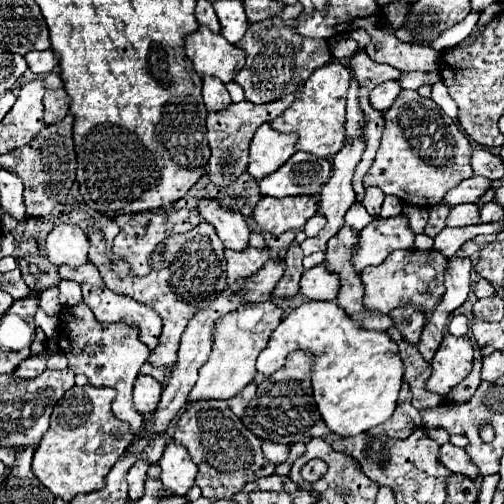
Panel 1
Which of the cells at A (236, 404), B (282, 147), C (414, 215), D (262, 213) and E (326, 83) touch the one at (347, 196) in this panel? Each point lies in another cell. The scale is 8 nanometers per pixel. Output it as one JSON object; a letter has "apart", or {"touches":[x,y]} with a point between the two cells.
{"A":"apart","B":"apart","C":"apart","D":{"touches":[318,205]},"E":{"touches":[345,114]}}

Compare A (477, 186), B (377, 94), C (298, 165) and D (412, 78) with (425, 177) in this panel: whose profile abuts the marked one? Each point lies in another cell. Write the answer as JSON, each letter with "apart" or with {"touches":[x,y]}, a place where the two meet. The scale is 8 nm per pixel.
{"A":{"touches":[452,188]},"B":{"touches":[393,100]},"C":"apart","D":{"touches":[410,89]}}

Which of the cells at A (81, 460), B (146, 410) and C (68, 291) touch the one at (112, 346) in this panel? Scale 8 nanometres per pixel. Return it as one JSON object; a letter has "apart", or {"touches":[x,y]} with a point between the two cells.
{"A":{"touches":[111,404]},"B":{"touches":[132,399]},"C":{"touches":[72,307]}}

